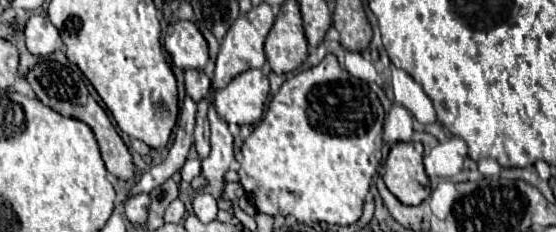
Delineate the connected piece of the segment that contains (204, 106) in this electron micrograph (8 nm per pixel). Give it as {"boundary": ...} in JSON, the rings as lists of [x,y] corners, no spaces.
{"boundary":[[[206,97],[198,103],[198,117],[196,117],[196,125],[194,125],[194,143],[196,143],[200,157],[208,157],[208,153],[210,153],[210,129],[208,129],[208,119],[206,119],[206,111],[208,111],[210,103],[212,103],[212,97]]]}

